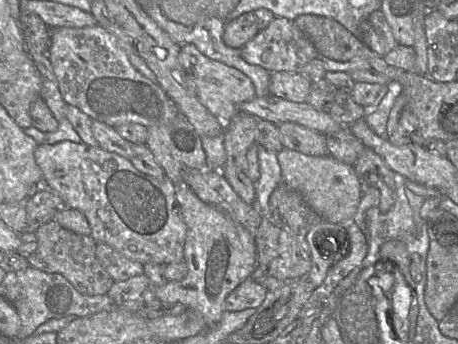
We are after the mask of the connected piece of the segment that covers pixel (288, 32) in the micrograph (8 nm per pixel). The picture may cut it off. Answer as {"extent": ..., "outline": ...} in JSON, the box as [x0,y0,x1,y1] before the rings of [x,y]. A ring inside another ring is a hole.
{"extent":[240,17,320,73],"outline":[[[274,17],[265,29],[259,30],[256,36],[240,49],[240,53],[246,62],[261,66],[269,73],[297,73],[300,68],[320,55],[311,40],[294,25],[293,21],[284,17]]]}

